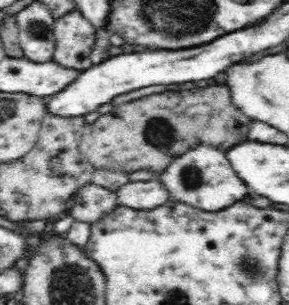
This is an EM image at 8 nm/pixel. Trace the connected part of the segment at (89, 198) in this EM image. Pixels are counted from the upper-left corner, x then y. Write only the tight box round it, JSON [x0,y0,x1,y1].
[66,183,118,224]

